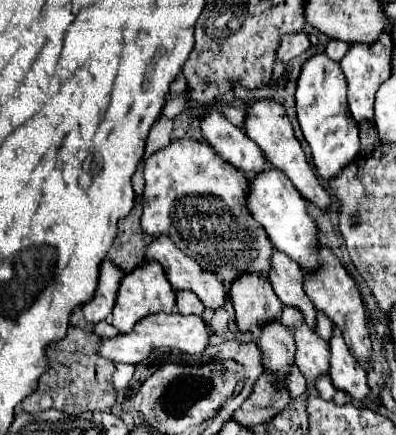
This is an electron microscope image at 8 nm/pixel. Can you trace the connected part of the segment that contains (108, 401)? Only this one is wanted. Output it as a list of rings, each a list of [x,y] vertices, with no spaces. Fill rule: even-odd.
[[[68,327],[66,337],[48,347],[46,355],[50,367],[40,377],[38,389],[22,401],[22,409],[28,413],[56,409],[68,415],[76,415],[82,411],[108,411],[116,403],[116,391],[112,387],[114,363],[96,355],[98,343],[100,337],[96,337],[90,329]]]

